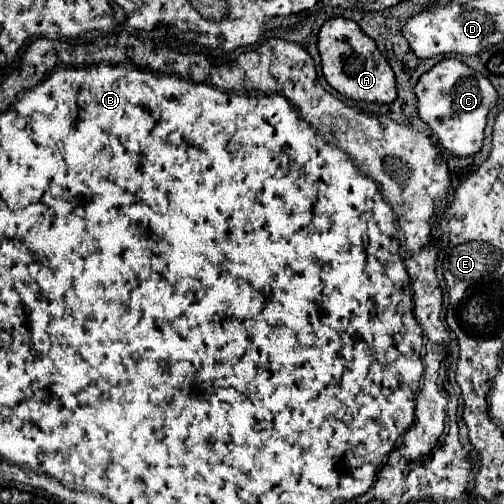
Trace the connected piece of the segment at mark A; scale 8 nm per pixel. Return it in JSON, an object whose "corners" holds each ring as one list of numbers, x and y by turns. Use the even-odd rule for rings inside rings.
{"corners":[[333,17,327,19,319,31,319,53,321,53,321,67,327,83,339,91,341,95,355,99,355,101,369,101,369,103,393,103,395,93,395,75,387,63,387,59,379,53,375,41,365,35,355,21],[363,49,363,55,357,53]]}

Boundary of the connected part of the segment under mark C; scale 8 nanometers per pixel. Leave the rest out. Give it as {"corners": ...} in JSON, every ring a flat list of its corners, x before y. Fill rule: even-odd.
{"corners":[[445,57,421,75,415,93,419,117,431,127,435,139,445,149,457,157,469,157,481,149,487,115,497,103,497,91,483,73,473,71,461,59]]}

